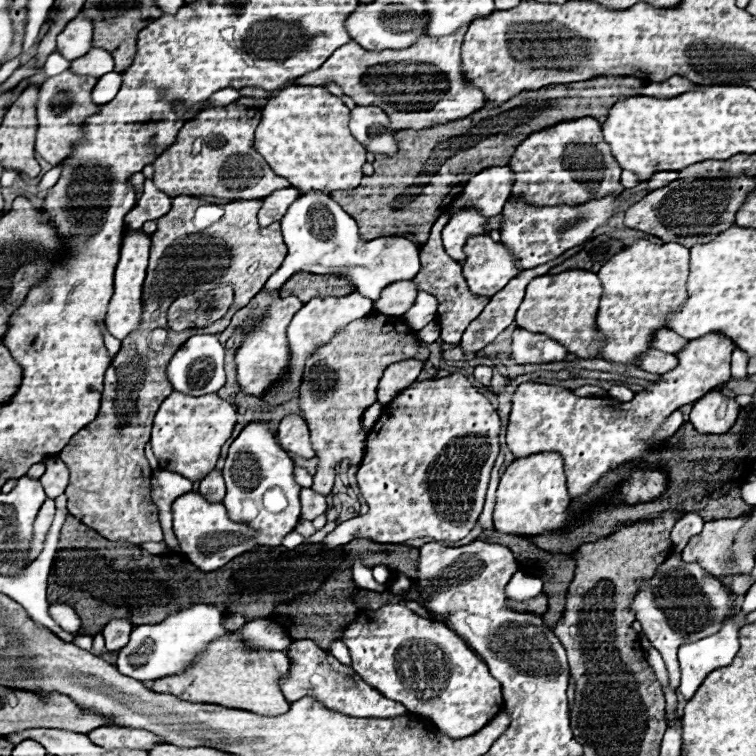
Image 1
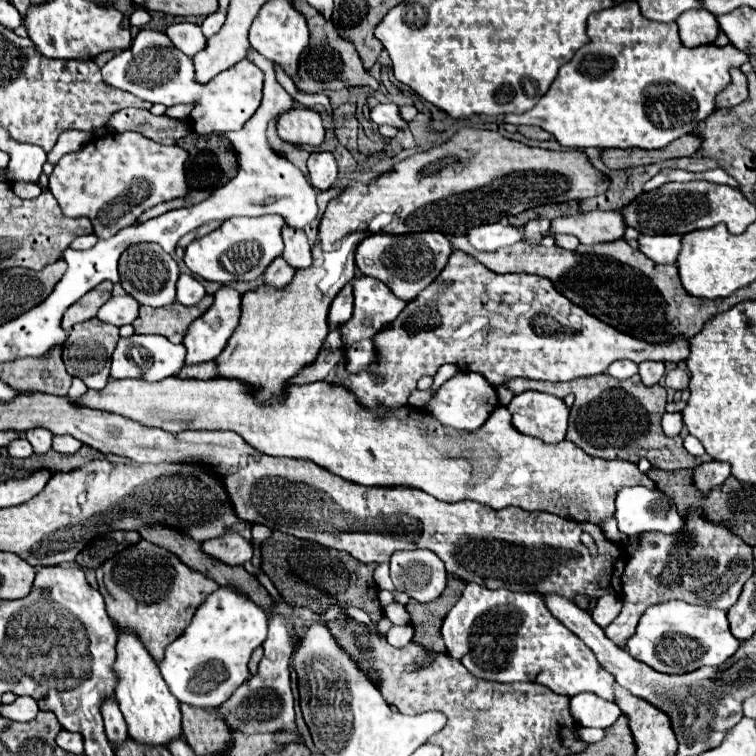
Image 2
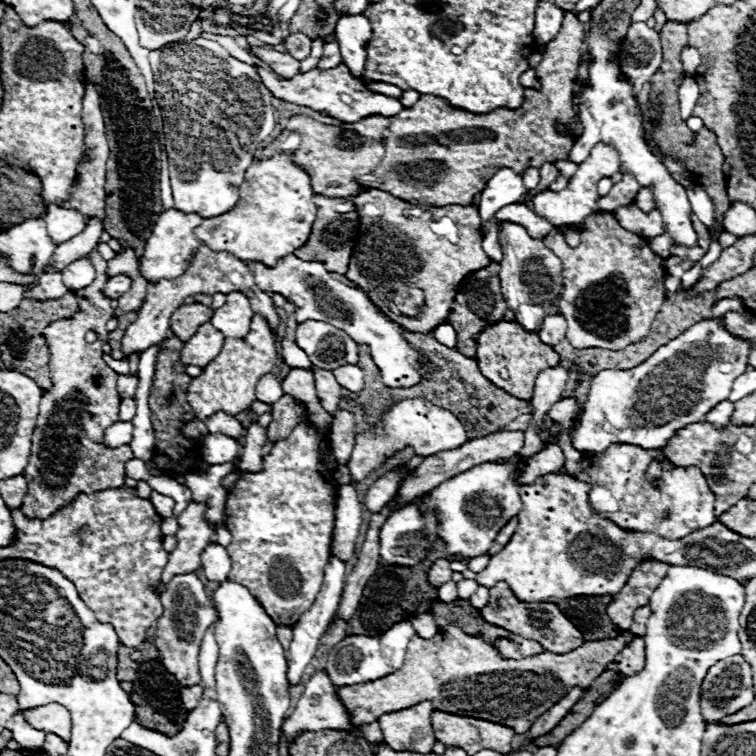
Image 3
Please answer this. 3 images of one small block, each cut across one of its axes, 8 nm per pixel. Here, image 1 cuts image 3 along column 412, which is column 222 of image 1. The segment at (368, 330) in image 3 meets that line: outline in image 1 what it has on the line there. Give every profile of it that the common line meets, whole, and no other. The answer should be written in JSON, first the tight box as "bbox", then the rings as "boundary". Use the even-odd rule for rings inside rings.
{"bbox":[166,334,224,396],"boundary":[[[200,334],[188,338],[172,356],[166,366],[168,382],[176,392],[186,392],[190,396],[204,396],[218,392],[224,386],[224,346],[218,342],[216,334]]]}

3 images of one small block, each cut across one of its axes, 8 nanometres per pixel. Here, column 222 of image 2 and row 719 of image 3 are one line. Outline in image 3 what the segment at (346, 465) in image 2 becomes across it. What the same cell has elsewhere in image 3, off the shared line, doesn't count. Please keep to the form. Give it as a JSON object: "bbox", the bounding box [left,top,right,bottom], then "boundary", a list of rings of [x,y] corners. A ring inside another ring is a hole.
{"bbox":[378,702,436,754],"boundary":[[[420,702],[412,708],[380,716],[378,722],[384,732],[384,742],[396,752],[400,750],[422,754],[432,752],[432,746],[436,742],[430,724],[432,712],[434,712],[432,702]]]}

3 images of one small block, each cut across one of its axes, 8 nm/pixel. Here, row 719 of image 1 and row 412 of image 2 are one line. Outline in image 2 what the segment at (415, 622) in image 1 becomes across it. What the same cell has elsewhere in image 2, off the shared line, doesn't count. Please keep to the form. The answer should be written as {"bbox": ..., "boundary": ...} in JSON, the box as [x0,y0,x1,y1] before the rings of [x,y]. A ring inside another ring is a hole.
{"bbox":[424,372,500,430],"boundary":[[[460,372],[454,378],[450,378],[448,382],[444,382],[424,408],[442,426],[464,428],[464,430],[478,430],[480,426],[484,426],[484,422],[490,418],[492,410],[496,410],[498,406],[500,406],[498,392],[482,374]]]}

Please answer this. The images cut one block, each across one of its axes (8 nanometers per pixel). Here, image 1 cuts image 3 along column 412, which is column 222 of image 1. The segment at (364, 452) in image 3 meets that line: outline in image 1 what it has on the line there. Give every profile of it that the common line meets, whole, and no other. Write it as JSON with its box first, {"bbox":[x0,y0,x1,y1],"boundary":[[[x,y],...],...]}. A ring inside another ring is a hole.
{"bbox":[150,392,236,480],"boundary":[[[172,392],[156,412],[150,440],[160,470],[178,472],[190,480],[202,480],[216,466],[220,450],[232,436],[234,426],[236,408],[218,394],[196,398],[182,392]]]}

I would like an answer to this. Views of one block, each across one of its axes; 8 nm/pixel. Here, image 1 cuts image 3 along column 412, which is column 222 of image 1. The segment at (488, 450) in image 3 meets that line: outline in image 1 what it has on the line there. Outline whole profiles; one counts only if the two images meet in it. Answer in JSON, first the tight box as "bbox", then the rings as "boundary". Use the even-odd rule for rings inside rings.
{"bbox":[200,470,226,502],"boundary":[[[212,470],[200,482],[200,494],[210,502],[222,502],[224,494],[226,494],[226,486],[224,486],[224,478],[222,478],[220,470]]]}

